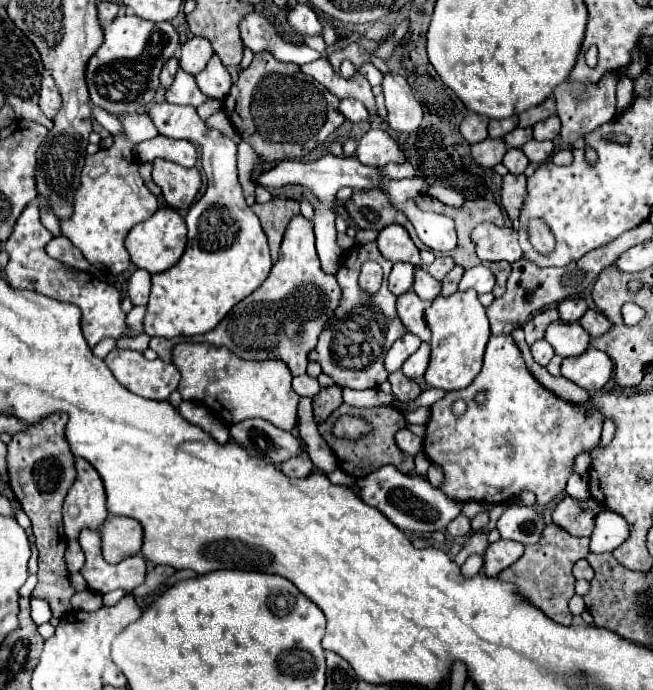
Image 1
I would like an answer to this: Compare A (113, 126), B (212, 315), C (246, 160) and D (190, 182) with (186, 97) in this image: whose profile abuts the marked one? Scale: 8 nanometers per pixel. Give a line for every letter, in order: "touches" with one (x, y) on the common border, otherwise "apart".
A: apart
B: touches (181, 105)
C: apart
D: apart

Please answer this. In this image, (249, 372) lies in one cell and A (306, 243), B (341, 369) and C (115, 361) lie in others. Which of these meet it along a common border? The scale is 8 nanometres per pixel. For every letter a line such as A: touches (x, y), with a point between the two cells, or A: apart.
A: touches (252, 360)
B: apart
C: touches (179, 373)

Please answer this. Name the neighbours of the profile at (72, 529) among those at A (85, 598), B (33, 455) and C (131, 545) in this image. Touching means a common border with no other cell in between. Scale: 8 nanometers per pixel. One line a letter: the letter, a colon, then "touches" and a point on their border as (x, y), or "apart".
A: apart
B: touches (64, 500)
C: touches (104, 522)

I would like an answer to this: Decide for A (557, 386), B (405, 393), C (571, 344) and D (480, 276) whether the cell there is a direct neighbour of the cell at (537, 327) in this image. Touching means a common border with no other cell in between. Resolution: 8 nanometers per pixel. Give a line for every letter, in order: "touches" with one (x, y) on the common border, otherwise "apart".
A: touches (524, 337)
B: apart
C: touches (548, 326)
D: apart

